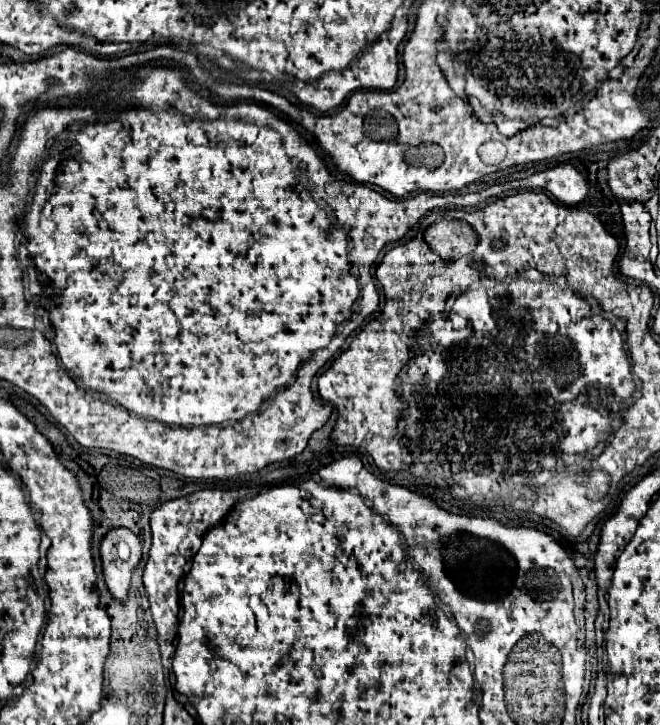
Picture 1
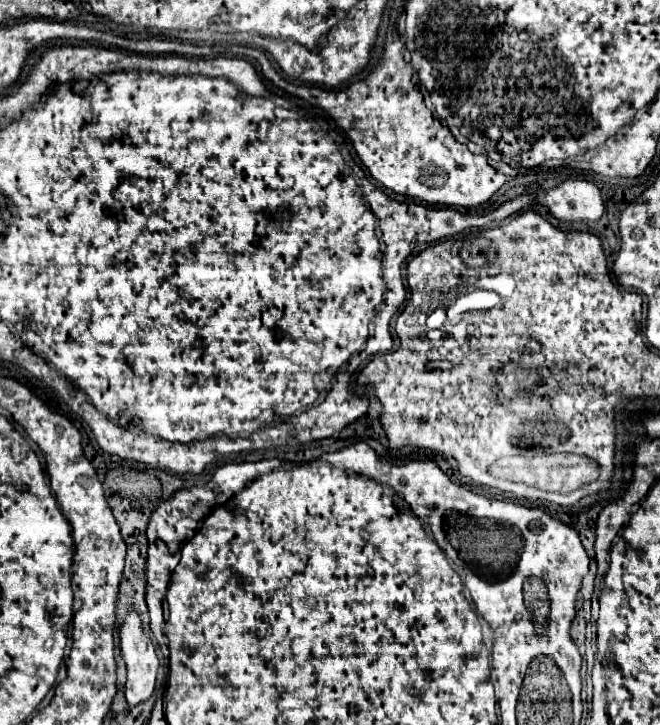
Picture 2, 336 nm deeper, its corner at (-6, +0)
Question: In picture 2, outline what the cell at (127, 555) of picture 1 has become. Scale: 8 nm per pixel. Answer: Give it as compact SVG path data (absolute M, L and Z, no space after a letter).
M130 611L124 619L124 625L120 627L120 647L128 667L126 701L130 705L138 705L154 691L158 657L152 641L146 639L140 627L140 617L136 611Z

